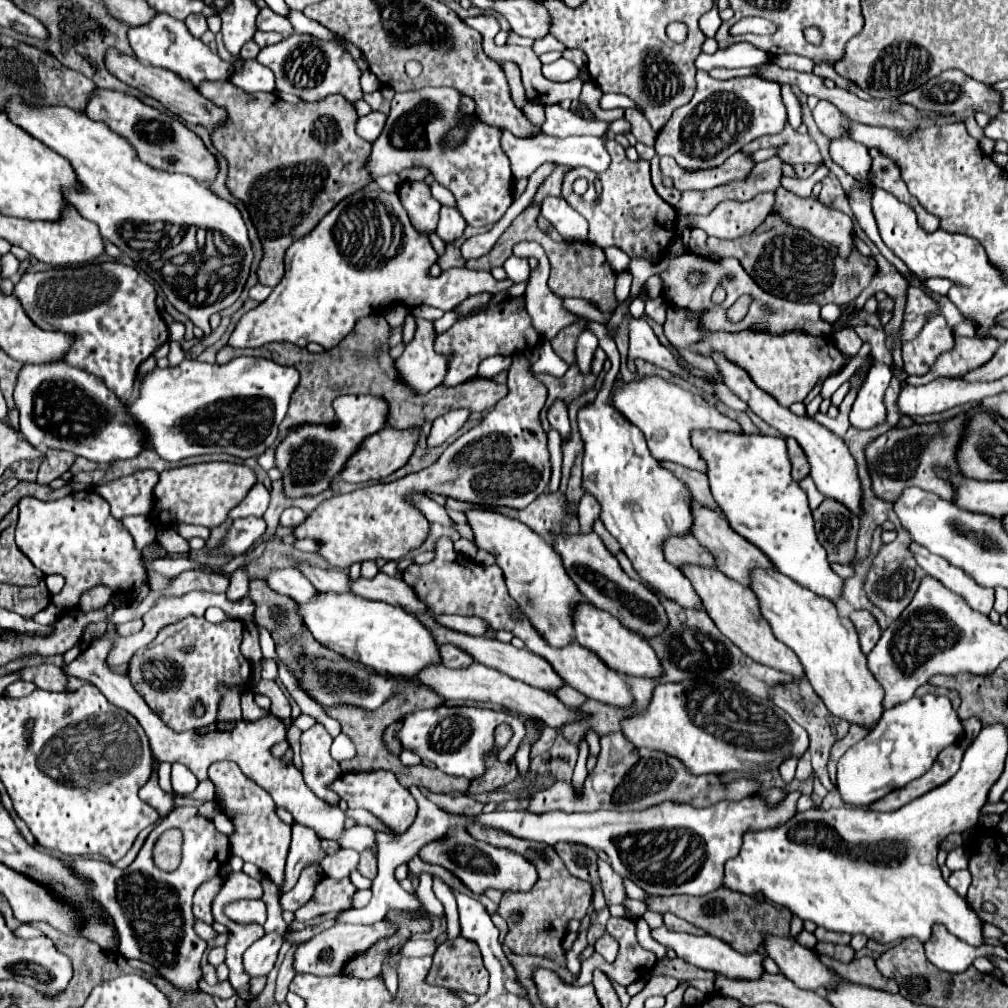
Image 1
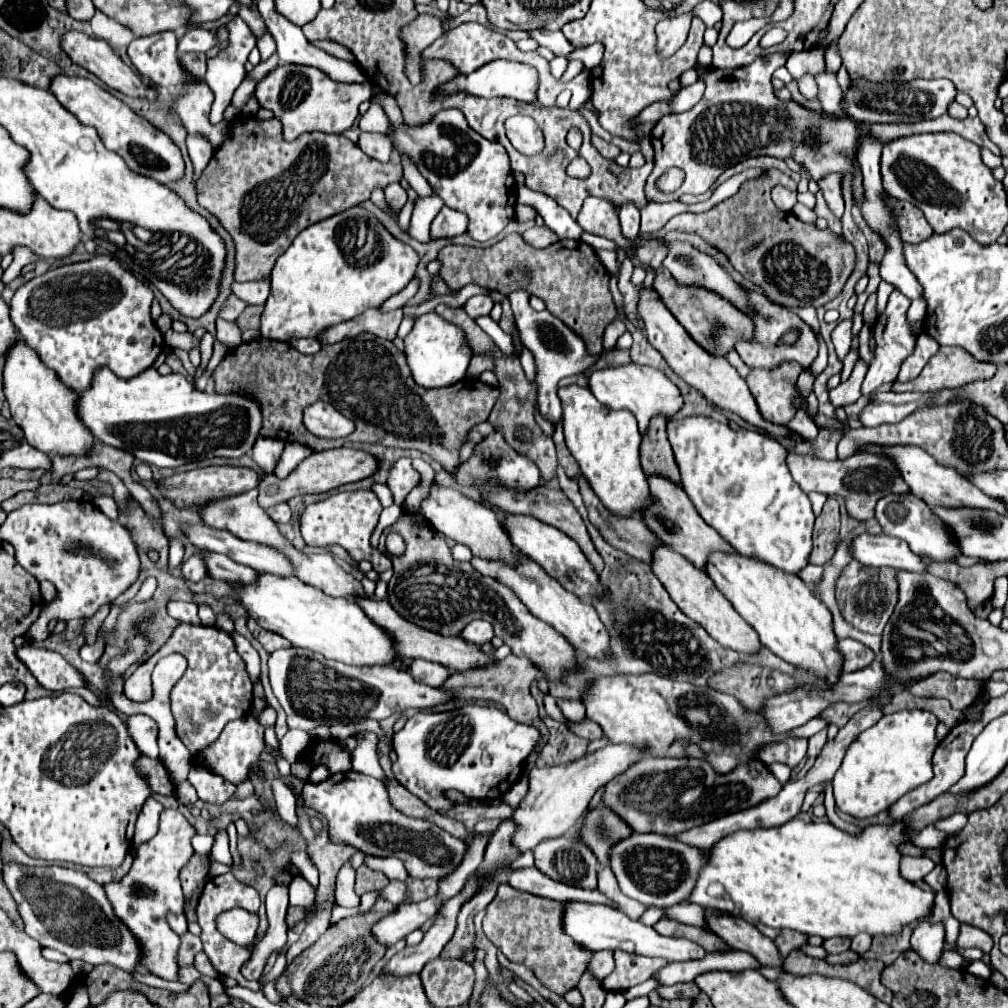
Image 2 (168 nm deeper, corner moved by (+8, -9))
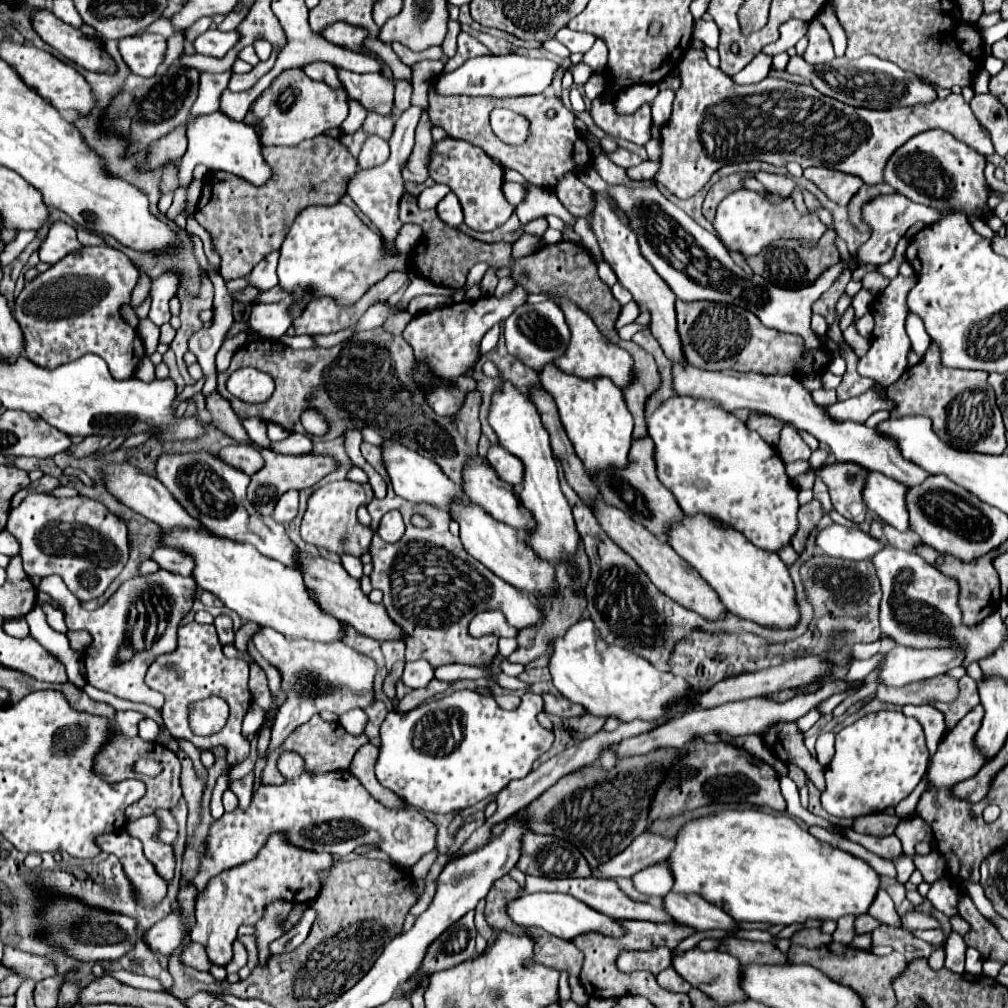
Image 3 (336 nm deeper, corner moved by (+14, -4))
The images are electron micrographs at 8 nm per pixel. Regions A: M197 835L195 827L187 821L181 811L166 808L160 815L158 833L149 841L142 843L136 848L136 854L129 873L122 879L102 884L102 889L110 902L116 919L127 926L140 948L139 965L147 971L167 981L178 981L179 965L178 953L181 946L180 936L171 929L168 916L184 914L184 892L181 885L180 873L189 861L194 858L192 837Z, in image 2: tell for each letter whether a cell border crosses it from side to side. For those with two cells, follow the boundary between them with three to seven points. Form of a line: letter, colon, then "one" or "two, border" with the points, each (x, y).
A: one

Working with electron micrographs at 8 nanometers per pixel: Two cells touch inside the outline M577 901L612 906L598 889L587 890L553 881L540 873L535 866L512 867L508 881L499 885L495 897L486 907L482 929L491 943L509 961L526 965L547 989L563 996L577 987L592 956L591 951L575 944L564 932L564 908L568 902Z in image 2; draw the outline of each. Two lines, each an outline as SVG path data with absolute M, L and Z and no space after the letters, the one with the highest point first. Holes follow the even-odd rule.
M535 866L512 867L506 884L509 884L514 890L524 891L551 900L565 902L582 901L591 904L607 904L612 906L612 903L598 889L587 890L582 889L582 887L553 881L547 875L540 873L539 869L536 869Z
M502 884L486 907L482 920L484 934L497 950L509 961L526 965L547 989L561 996L577 987L592 956L591 951L575 944L564 932L564 908L567 905L565 901L539 897Z

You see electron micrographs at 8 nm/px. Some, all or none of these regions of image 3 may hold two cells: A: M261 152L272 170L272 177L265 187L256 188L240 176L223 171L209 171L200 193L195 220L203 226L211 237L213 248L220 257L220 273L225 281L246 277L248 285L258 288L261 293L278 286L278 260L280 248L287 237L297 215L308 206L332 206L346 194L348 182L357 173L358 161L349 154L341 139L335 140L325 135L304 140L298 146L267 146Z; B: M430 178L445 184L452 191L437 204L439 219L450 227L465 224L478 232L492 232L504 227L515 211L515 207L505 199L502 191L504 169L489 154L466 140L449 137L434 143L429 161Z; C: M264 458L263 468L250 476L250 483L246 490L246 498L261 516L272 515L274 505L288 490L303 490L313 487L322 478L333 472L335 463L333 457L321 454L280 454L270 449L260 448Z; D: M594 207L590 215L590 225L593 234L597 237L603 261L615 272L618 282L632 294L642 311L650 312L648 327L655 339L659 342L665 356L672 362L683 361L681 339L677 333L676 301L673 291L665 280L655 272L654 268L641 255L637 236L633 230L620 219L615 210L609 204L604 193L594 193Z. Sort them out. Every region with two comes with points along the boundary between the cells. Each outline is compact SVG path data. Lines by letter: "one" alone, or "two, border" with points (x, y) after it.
A: two, border (279, 250), (274, 249), (270, 251), (245, 276)
B: two, border (452, 191), (460, 203), (464, 221)
C: one
D: one

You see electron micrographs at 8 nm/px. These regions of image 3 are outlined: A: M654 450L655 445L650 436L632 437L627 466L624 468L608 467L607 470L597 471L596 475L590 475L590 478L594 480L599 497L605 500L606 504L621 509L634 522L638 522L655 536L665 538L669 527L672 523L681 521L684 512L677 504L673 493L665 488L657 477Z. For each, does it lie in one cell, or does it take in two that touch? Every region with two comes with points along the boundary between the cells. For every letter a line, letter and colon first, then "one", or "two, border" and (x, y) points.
A: one

